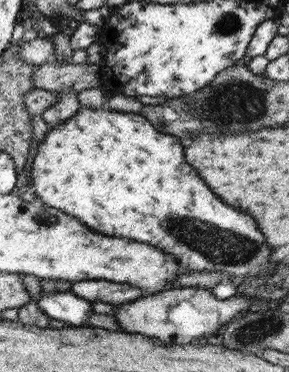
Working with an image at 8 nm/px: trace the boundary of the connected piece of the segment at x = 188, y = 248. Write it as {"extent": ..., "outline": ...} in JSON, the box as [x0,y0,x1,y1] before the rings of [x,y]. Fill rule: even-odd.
{"extent":[30,105,273,280],"outline":[[[80,105],[69,120],[48,129],[36,150],[30,170],[35,198],[45,206],[80,220],[93,232],[151,244],[175,256],[185,270],[227,272],[229,278],[241,280],[271,274],[267,256],[273,250],[263,244],[263,236],[259,236],[253,220],[217,200],[183,160],[183,148],[177,137],[157,132],[139,113]]]}

